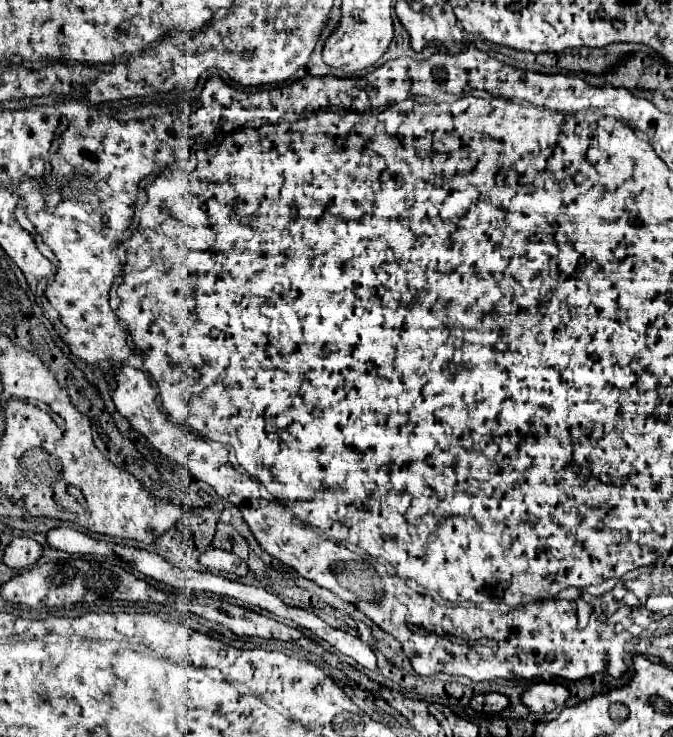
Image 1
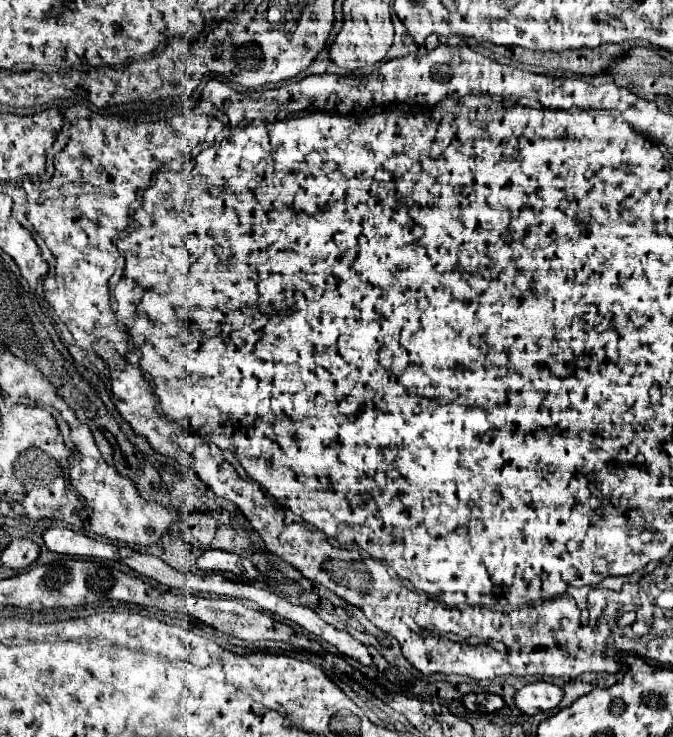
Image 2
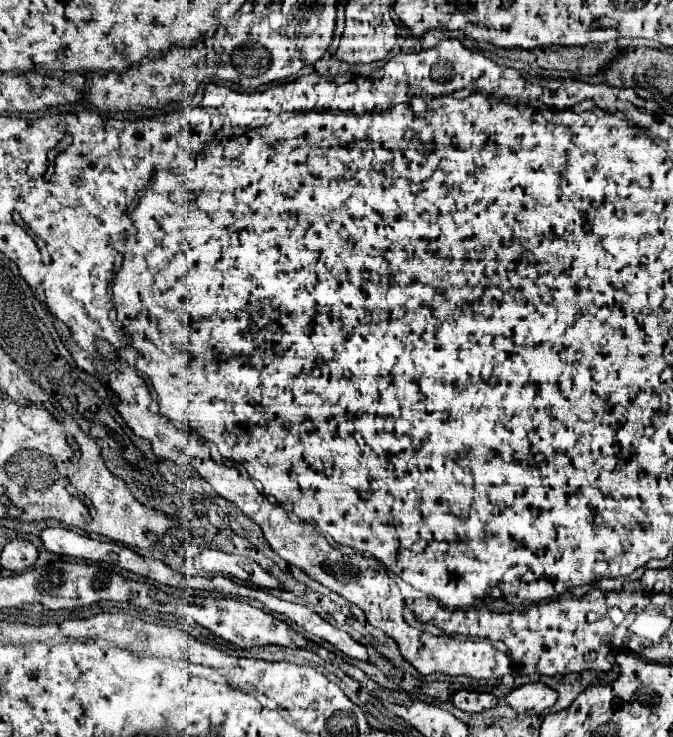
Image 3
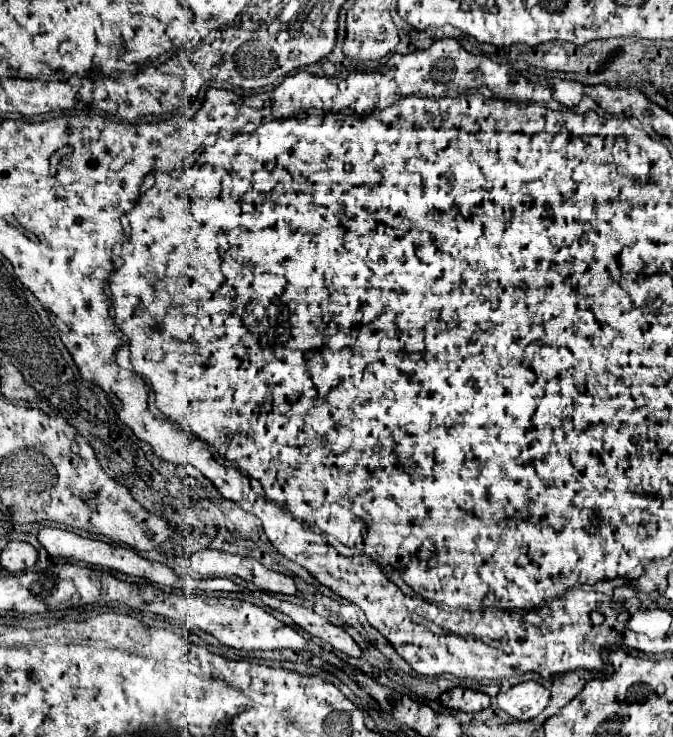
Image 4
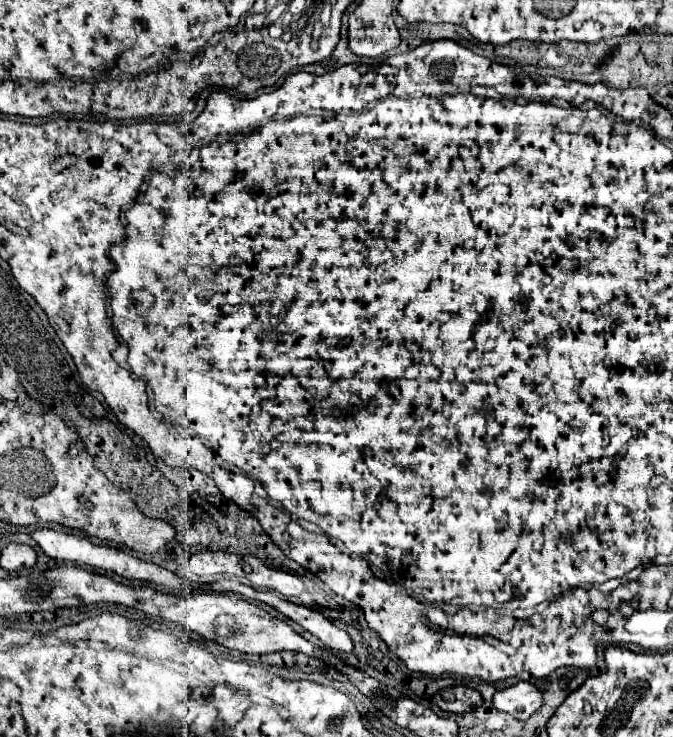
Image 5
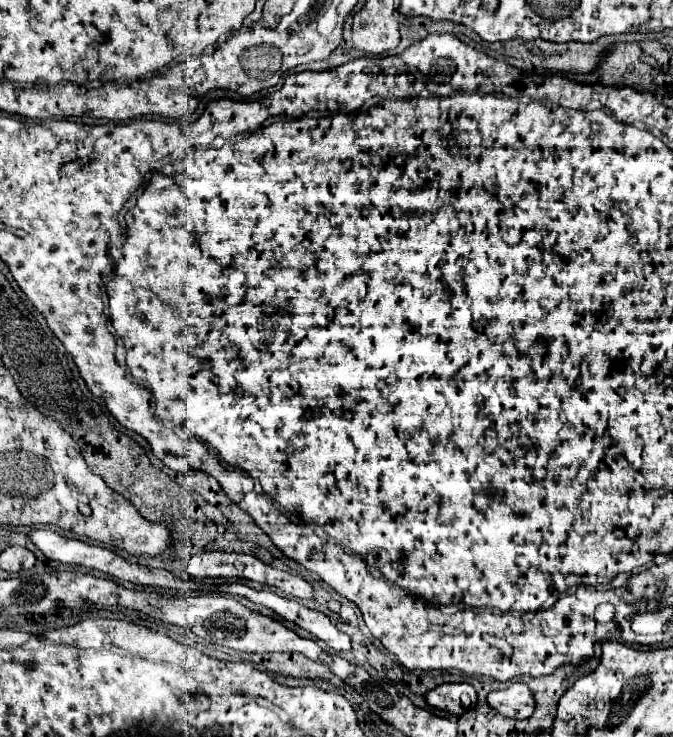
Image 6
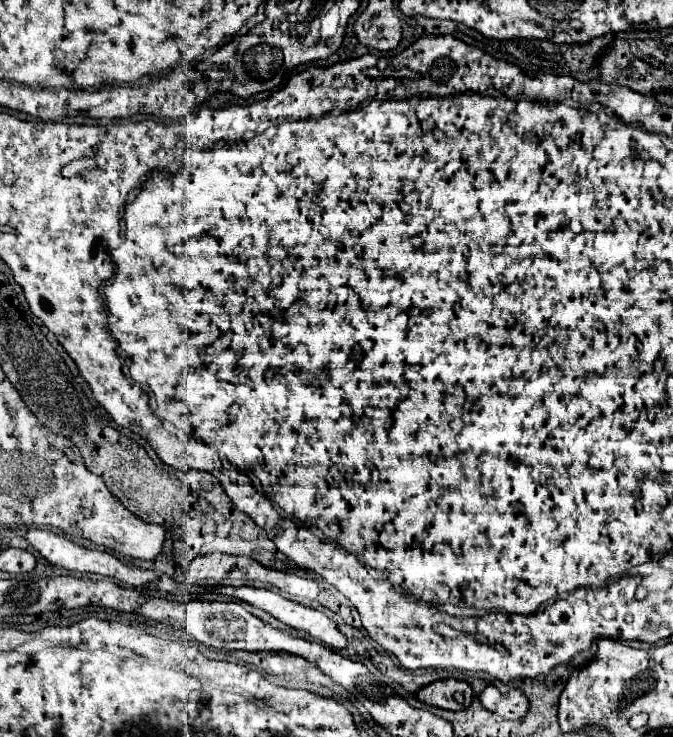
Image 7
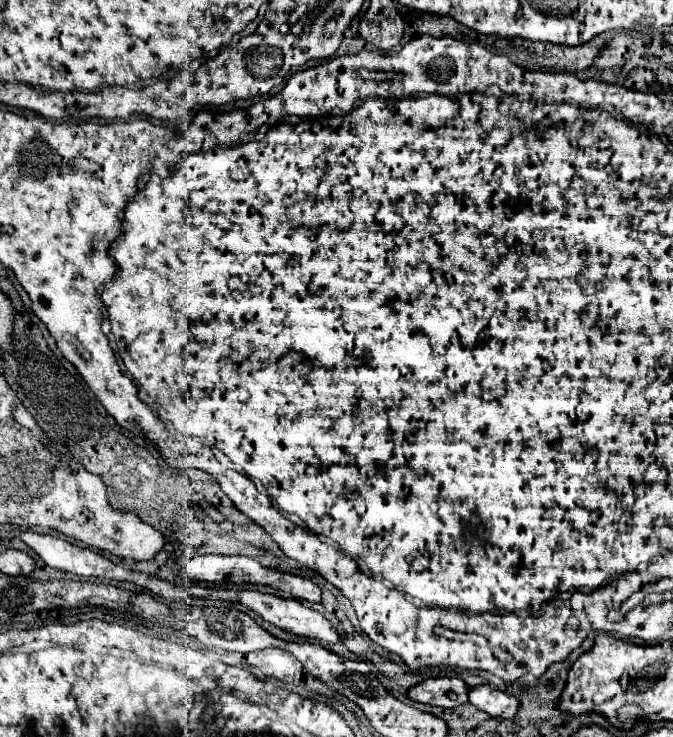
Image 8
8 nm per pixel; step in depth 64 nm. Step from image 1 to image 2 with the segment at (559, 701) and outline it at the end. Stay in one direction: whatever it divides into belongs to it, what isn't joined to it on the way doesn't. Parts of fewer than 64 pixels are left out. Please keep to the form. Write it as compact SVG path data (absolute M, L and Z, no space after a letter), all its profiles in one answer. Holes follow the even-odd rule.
M534 682L534 684L522 686L514 694L514 704L522 710L522 714L534 716L540 712L554 710L560 704L562 696L564 692L558 686L548 684L548 682Z

